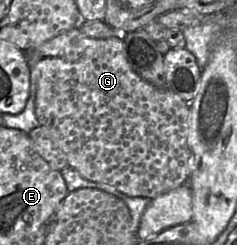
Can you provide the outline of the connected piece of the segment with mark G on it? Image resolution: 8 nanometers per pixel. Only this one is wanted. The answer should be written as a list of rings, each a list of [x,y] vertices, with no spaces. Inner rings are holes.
[[[73,28],[35,49],[22,51],[26,54],[30,71],[33,72],[33,69],[39,71],[35,104],[39,125],[49,130],[53,141],[65,153],[68,165],[78,171],[82,177],[111,185],[127,196],[148,199],[153,199],[187,183],[190,175],[190,150],[188,147],[190,103],[168,88],[151,85],[133,71],[127,59],[122,33],[107,39],[95,39],[86,36],[78,28]]]

